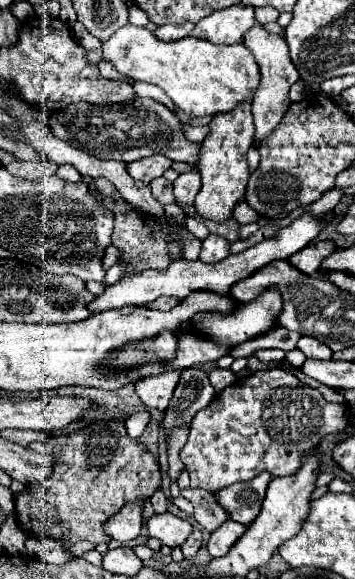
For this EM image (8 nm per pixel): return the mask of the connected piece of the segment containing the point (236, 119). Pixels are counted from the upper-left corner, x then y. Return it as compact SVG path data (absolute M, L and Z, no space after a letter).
M237 105L233 113L219 113L209 123L211 133L201 143L201 157L199 157L199 173L201 173L201 191L195 197L195 211L211 221L223 223L233 215L233 209L239 201L245 199L245 187L249 181L249 167L247 167L247 151L253 145L255 125L253 115L249 113L249 105Z

